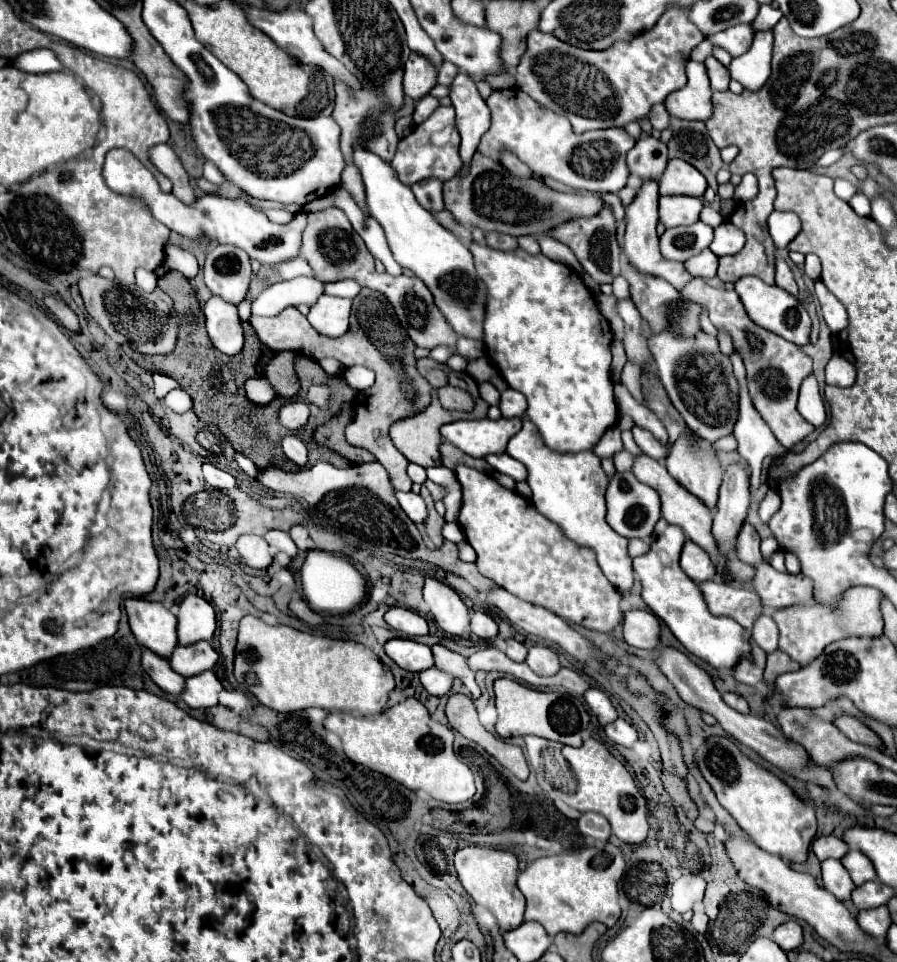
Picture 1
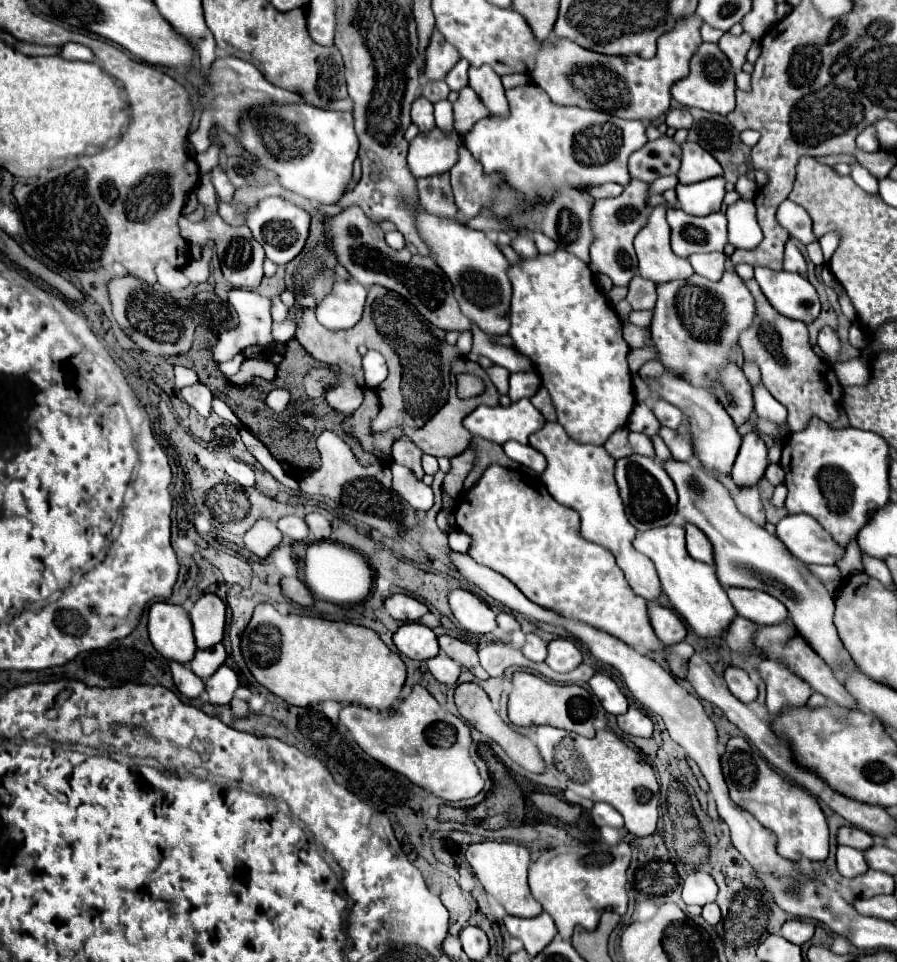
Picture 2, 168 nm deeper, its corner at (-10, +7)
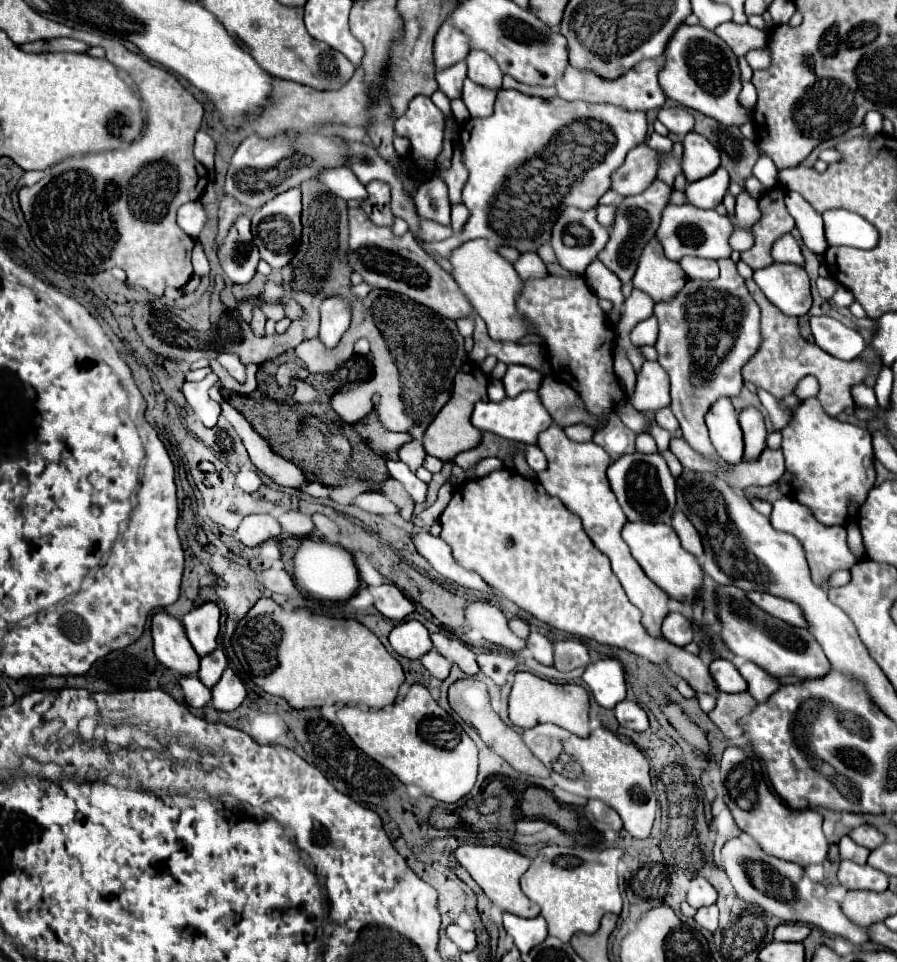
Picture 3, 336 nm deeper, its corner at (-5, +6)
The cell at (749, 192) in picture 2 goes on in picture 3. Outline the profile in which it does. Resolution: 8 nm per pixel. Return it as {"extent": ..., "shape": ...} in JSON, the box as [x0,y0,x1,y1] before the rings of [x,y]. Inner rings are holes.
{"extent":[734,191,762,229],"shape":[[[742,191],[736,197],[736,215],[734,215],[734,225],[742,229],[752,229],[760,221],[762,213],[758,209],[758,201],[750,197],[746,191]]]}

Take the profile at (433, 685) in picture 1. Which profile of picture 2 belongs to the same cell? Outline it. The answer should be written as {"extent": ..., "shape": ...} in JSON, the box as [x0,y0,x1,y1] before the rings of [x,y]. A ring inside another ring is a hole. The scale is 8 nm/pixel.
{"extent":[427,656,461,684],"shape":[[[435,656],[431,660],[427,660],[427,666],[431,670],[431,674],[435,676],[435,680],[443,682],[443,684],[455,684],[459,678],[461,668],[447,656]]]}

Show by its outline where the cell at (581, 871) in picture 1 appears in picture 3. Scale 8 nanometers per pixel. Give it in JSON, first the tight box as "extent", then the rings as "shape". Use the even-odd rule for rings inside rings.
{"extent":[522,845,622,943],"shape":[[[546,845],[538,851],[530,869],[522,877],[522,891],[530,901],[540,905],[540,915],[548,923],[548,935],[568,943],[574,933],[598,931],[604,913],[622,911],[622,897],[616,875],[616,865],[620,857],[622,851],[616,847],[594,849],[580,845]]]}

